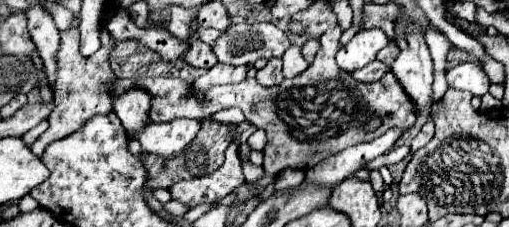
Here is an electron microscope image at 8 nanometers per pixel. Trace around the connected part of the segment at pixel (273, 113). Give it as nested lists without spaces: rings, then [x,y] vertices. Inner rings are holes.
[[[340,24],[328,28],[320,36],[320,50],[314,62],[296,78],[284,80],[278,86],[258,86],[256,78],[246,78],[238,84],[216,86],[206,92],[206,102],[200,104],[192,88],[186,80],[180,78],[140,78],[140,80],[116,80],[112,86],[112,94],[118,96],[128,88],[144,88],[152,96],[150,120],[152,122],[172,122],[176,118],[208,118],[210,114],[224,108],[240,108],[244,116],[258,128],[264,128],[268,134],[268,144],[264,148],[264,178],[258,186],[268,186],[272,178],[276,178],[286,168],[308,170],[318,162],[334,156],[336,152],[372,142],[378,134],[384,134],[392,126],[400,126],[400,130],[408,130],[416,122],[414,102],[406,98],[406,90],[398,86],[398,78],[394,74],[384,74],[378,82],[354,82],[352,74],[338,68],[336,52],[342,48]],[[370,118],[380,118],[380,126],[374,132],[366,132],[364,124]]]

